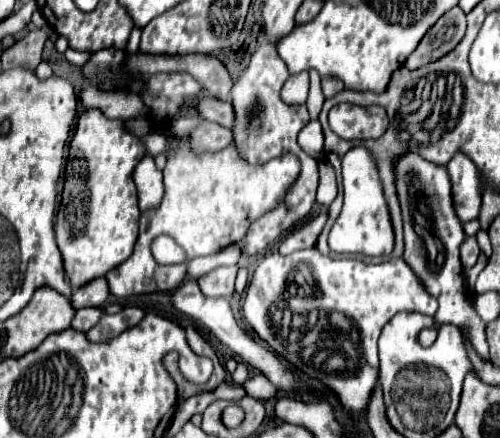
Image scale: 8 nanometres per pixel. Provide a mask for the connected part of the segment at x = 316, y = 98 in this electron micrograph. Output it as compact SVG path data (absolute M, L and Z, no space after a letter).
M310 70L310 94L308 94L308 100L306 100L310 118L318 118L322 104L324 104L324 96L322 96L322 90L320 90L320 76L318 76L316 70Z

